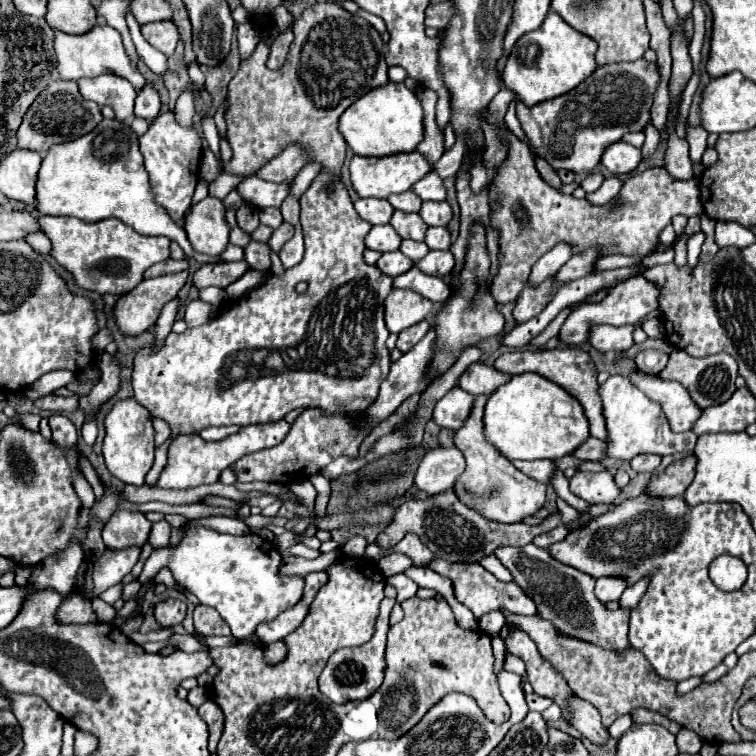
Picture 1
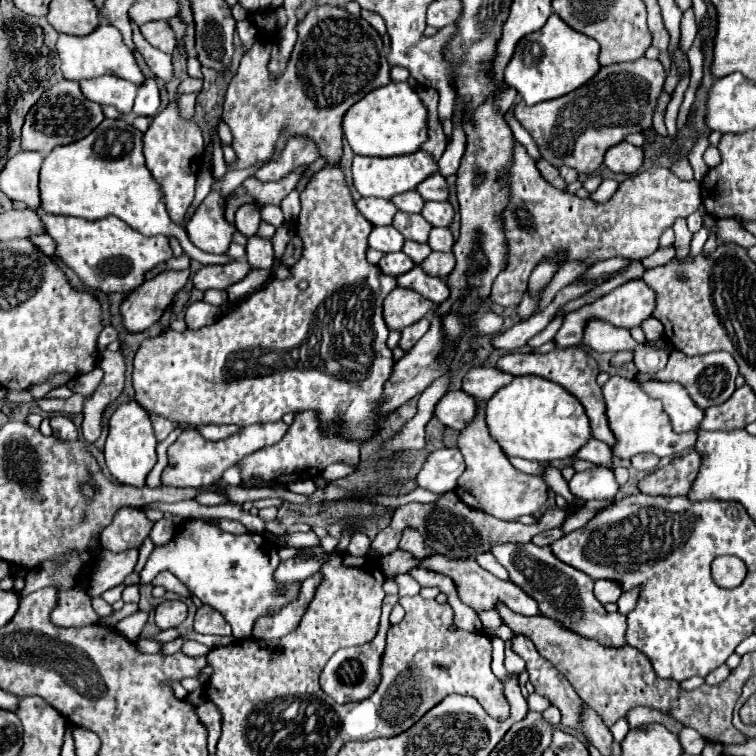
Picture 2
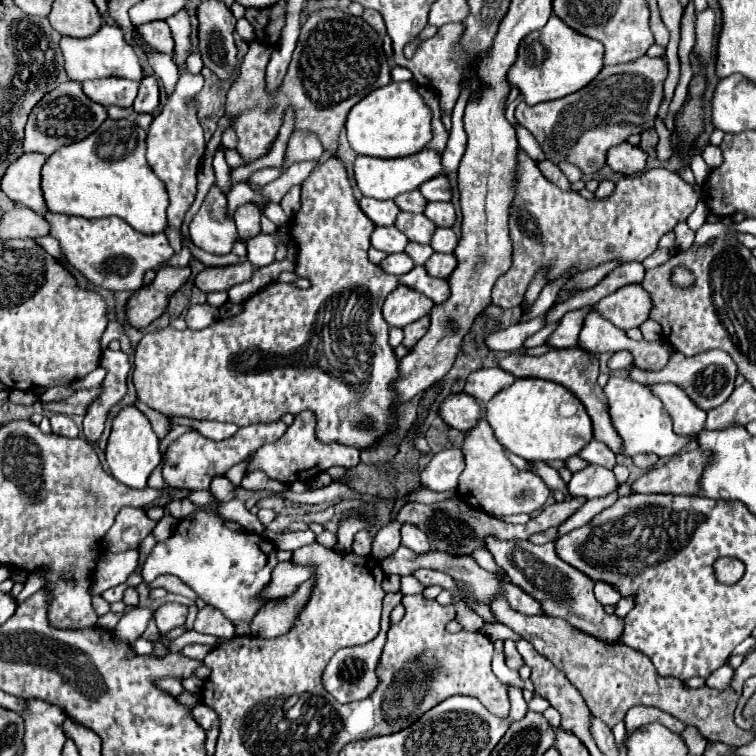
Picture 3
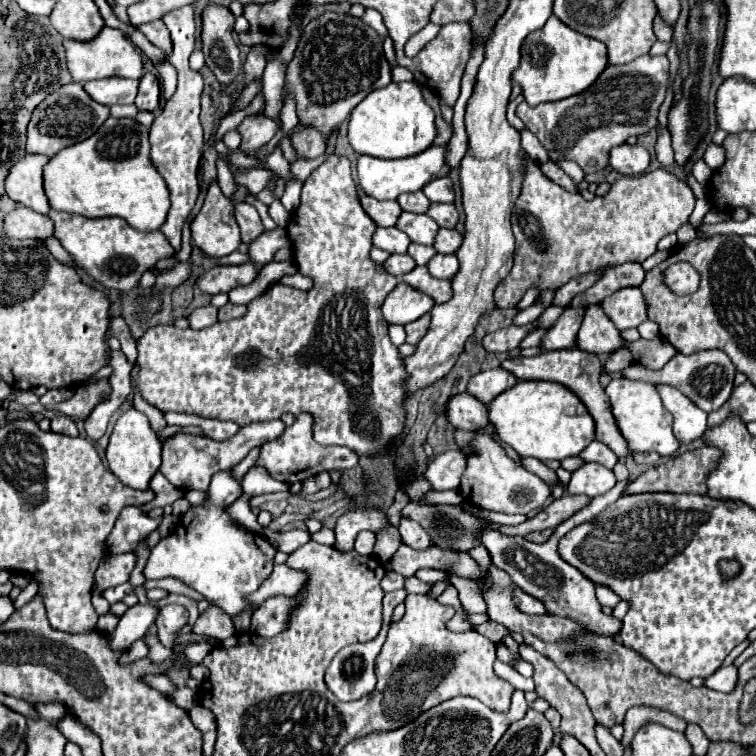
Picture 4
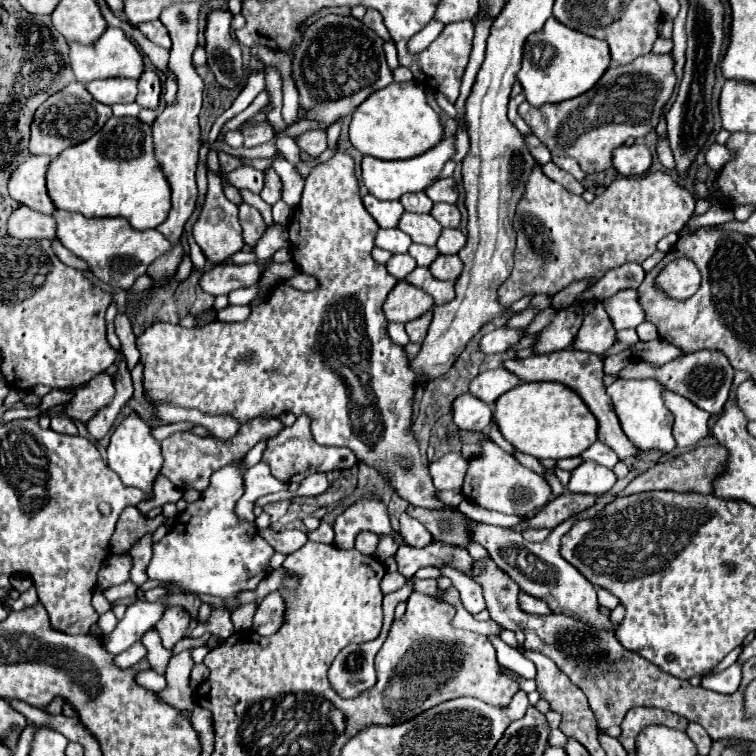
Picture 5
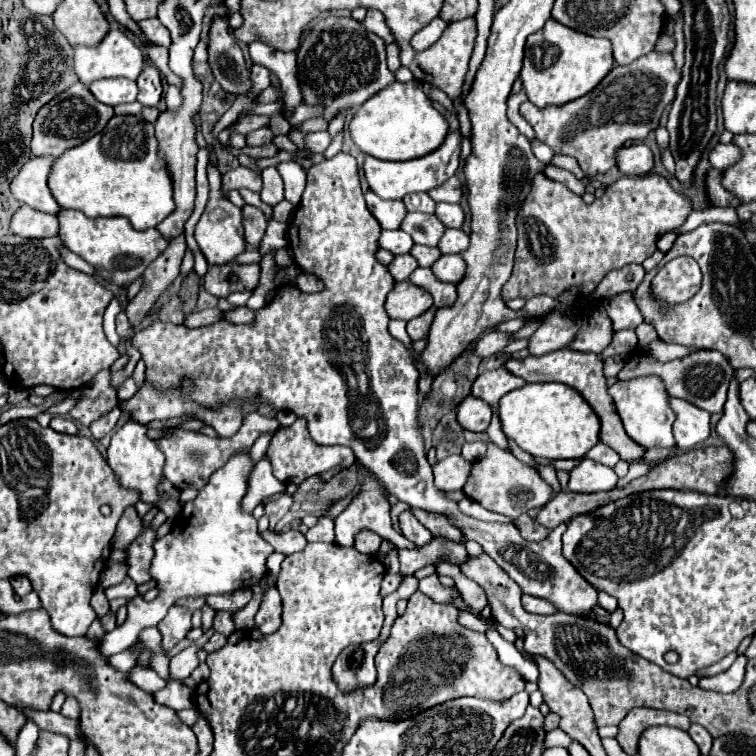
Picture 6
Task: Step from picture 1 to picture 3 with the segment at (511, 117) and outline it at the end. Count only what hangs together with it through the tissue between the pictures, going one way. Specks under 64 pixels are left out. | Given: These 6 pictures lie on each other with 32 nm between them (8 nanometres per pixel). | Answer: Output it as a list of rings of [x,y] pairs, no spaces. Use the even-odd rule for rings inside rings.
[[[516,126],[516,134],[518,134],[518,142],[520,142],[520,148],[534,160],[534,162],[540,162],[540,160],[546,160],[544,156],[544,150],[540,148],[538,140],[522,126]]]

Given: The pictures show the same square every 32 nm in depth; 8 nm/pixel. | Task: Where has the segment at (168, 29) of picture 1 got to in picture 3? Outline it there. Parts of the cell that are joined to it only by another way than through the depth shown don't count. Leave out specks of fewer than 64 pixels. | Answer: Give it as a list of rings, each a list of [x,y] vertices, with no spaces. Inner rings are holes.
[[[164,20],[142,24],[142,26],[138,26],[138,32],[144,36],[144,40],[146,40],[152,48],[156,48],[156,50],[160,50],[160,52],[164,52],[164,54],[172,54],[172,50],[174,50],[174,40],[172,40],[170,28],[168,28],[168,24],[166,24]]]

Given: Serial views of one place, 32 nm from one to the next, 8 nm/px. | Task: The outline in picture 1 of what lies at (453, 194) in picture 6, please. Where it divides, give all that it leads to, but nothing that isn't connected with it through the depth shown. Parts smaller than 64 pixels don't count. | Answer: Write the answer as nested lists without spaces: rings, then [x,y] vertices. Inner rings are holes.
[[[430,172],[422,180],[418,180],[412,188],[422,200],[446,200],[446,188],[442,178],[436,172]]]

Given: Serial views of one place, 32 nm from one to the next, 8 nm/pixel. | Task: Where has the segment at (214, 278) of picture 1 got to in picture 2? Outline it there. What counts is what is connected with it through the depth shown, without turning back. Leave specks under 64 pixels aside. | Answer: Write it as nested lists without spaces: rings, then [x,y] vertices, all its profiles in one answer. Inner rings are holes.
[[[236,260],[224,266],[204,266],[194,274],[194,286],[202,292],[210,288],[226,290],[232,284],[244,280],[250,274],[250,270],[252,266],[246,260]]]

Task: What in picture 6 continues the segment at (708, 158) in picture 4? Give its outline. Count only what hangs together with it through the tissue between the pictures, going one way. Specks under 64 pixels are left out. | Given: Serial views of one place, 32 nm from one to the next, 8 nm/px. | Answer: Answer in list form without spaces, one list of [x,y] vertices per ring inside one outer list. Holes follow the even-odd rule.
[[[718,144],[710,152],[710,162],[714,168],[726,170],[730,164],[738,162],[740,156],[742,156],[742,152],[740,152],[740,148],[736,148],[736,144]]]

